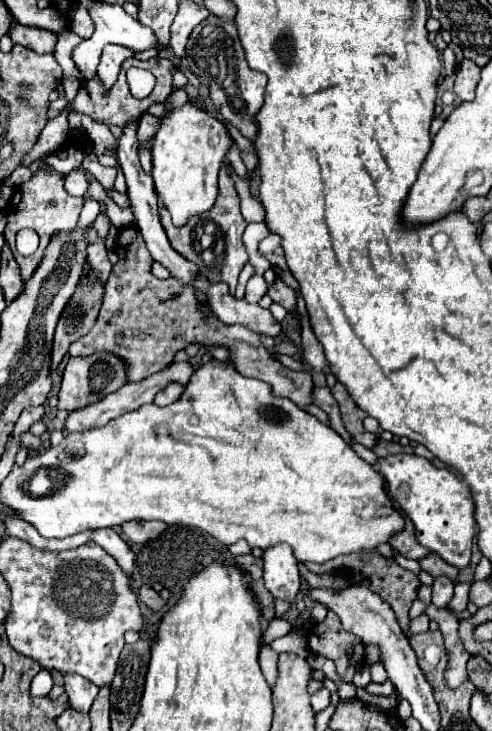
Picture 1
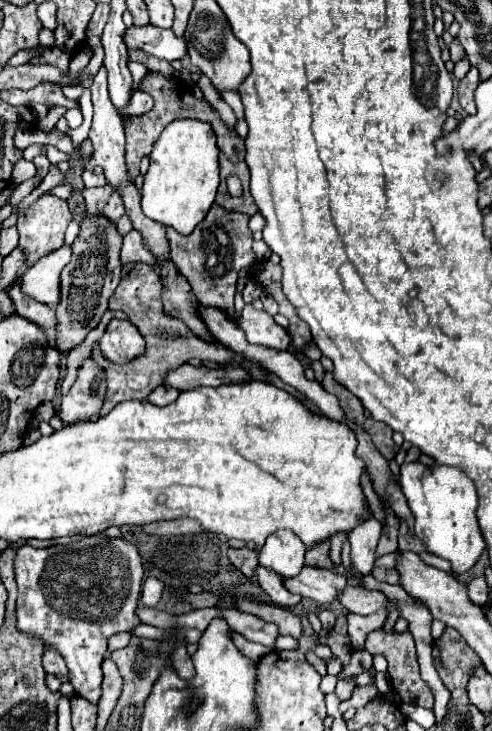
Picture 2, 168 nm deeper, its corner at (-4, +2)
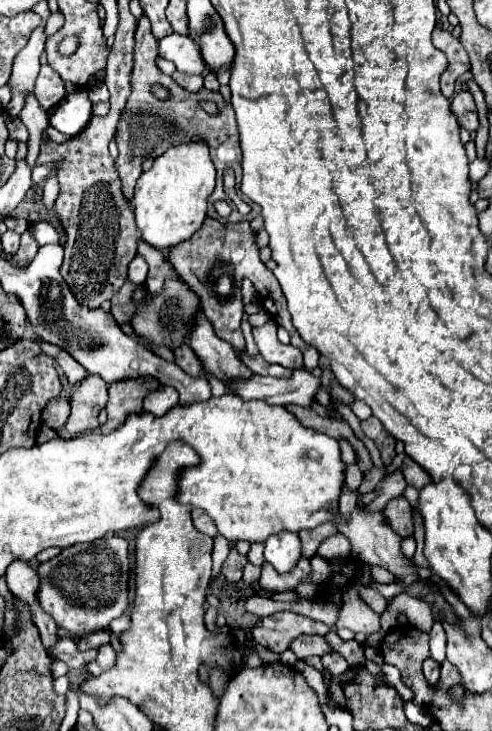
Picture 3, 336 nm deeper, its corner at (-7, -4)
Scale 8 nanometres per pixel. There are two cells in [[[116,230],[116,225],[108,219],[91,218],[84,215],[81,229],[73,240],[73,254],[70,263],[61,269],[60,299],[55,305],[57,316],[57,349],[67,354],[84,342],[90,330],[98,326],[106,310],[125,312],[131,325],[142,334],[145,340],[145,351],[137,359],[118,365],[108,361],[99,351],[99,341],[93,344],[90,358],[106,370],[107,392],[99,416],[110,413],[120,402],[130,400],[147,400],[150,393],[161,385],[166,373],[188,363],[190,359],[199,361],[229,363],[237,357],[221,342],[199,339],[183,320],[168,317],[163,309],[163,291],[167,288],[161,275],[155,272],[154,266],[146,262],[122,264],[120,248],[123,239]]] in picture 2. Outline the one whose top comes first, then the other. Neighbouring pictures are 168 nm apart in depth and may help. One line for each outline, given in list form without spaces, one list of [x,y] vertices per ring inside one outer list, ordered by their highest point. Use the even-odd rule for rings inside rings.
[[[88,215],[83,216],[80,233],[71,245],[73,254],[70,263],[61,269],[60,299],[58,305],[55,305],[57,349],[60,353],[67,354],[82,344],[88,332],[98,326],[100,318],[109,309],[110,298],[121,279],[122,237],[116,225],[108,219],[88,219]]]
[[[134,262],[124,264],[121,279],[114,294],[109,301],[109,310],[112,312],[125,312],[131,325],[142,334],[145,340],[145,351],[137,359],[118,365],[108,361],[99,351],[99,341],[93,344],[90,358],[106,370],[107,392],[99,416],[110,413],[120,402],[130,400],[147,400],[150,393],[161,385],[166,373],[188,363],[190,359],[199,361],[218,362],[218,364],[229,363],[237,357],[237,352],[231,351],[221,342],[199,339],[183,320],[168,317],[163,309],[163,291],[167,288],[161,275],[155,272],[154,266],[146,262]]]

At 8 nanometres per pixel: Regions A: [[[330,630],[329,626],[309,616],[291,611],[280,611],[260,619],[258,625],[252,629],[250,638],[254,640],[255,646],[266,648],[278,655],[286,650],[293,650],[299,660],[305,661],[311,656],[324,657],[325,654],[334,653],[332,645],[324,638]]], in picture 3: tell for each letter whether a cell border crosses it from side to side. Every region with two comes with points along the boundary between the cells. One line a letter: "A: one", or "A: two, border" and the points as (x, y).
A: two, border (323, 636), (303, 634), (290, 644), (290, 648)

